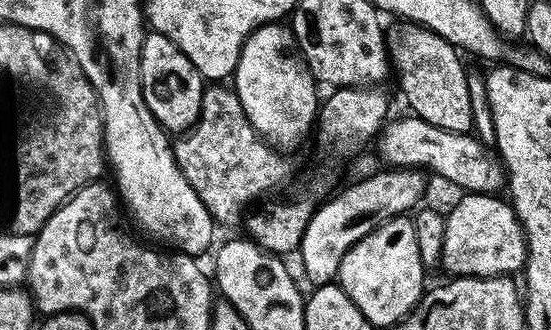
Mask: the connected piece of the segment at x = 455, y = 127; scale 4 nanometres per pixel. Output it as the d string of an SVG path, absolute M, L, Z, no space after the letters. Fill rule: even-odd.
M401 20L396 24L398 26L388 27L387 30L387 53L395 78L397 74L397 82L401 85L401 94L413 109L410 111L416 117L427 120L427 124L435 124L435 128L456 134L470 133L473 121L469 76L457 47L415 22Z

